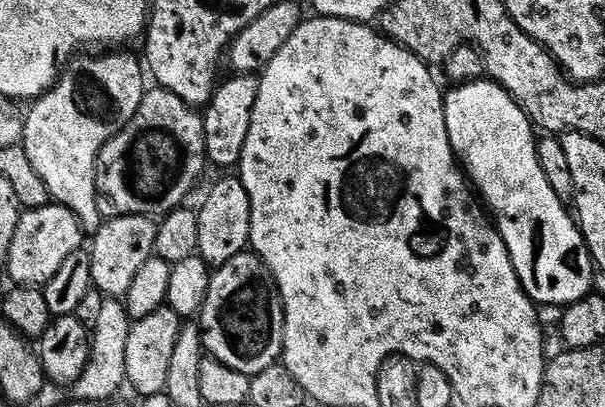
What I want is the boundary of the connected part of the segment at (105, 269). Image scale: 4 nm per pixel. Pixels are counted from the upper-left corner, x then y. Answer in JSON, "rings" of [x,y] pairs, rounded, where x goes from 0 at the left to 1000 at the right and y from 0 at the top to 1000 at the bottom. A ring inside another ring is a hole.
{"rings":[[[208,526],[165,543],[149,577],[150,604],[147,602],[150,698],[159,715],[165,713],[165,725],[200,727],[210,715],[226,658],[233,658],[233,649],[251,631],[258,553],[258,538],[241,526]]]}

